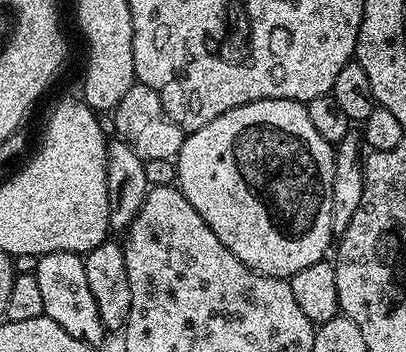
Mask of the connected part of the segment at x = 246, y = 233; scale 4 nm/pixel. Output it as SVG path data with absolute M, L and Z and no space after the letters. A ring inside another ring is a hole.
M256 100L247 102L243 106L235 106L235 110L227 110L227 114L219 114L207 126L199 130L188 133L182 142L182 148L175 157L177 166L176 187L199 210L203 222L215 230L215 238L239 258L251 270L255 270L264 276L276 276L278 278L288 278L294 276L299 270L307 270L307 266L315 266L315 262L326 259L331 245L334 243L333 227L331 226L331 186L333 185L333 158L335 155L334 145L327 143L311 123L311 118L307 118L305 104L300 100Z

